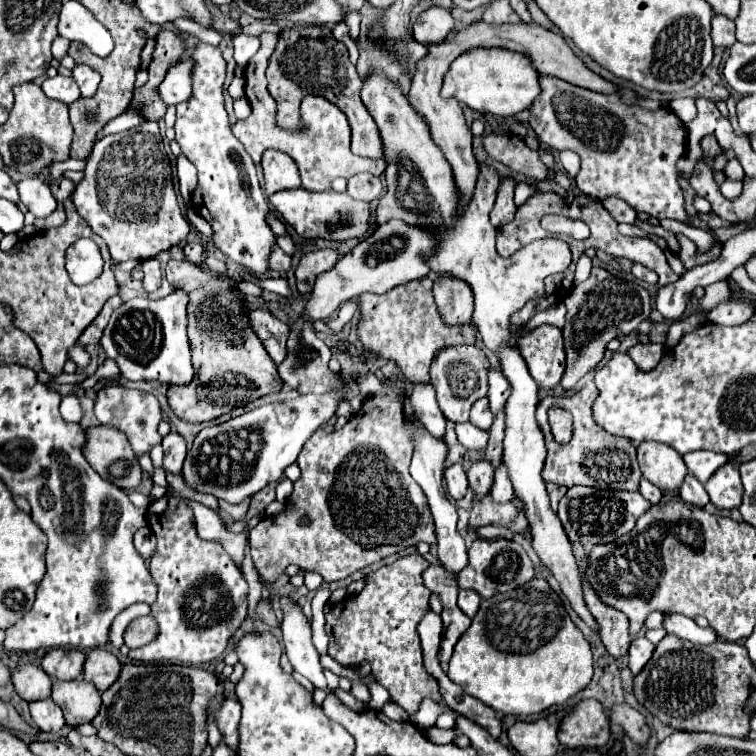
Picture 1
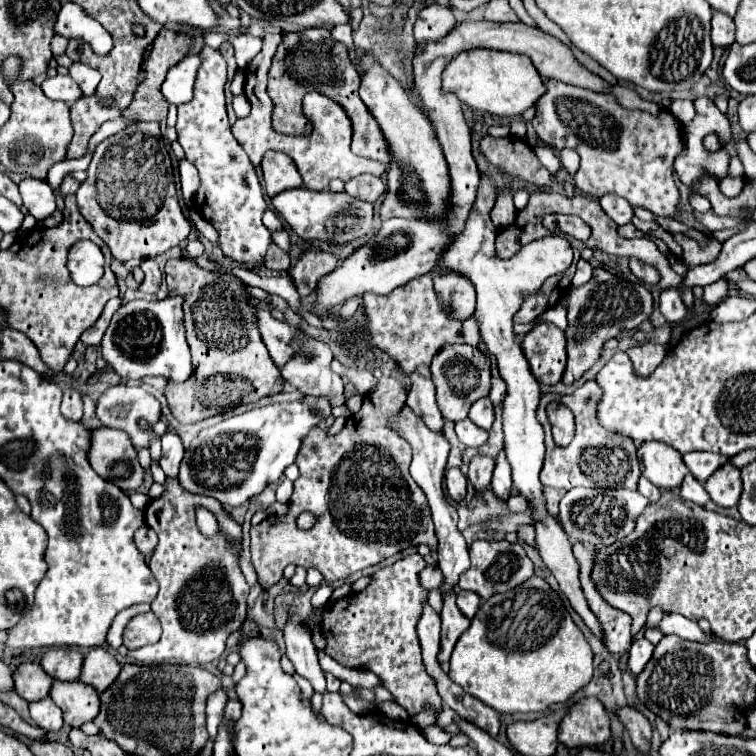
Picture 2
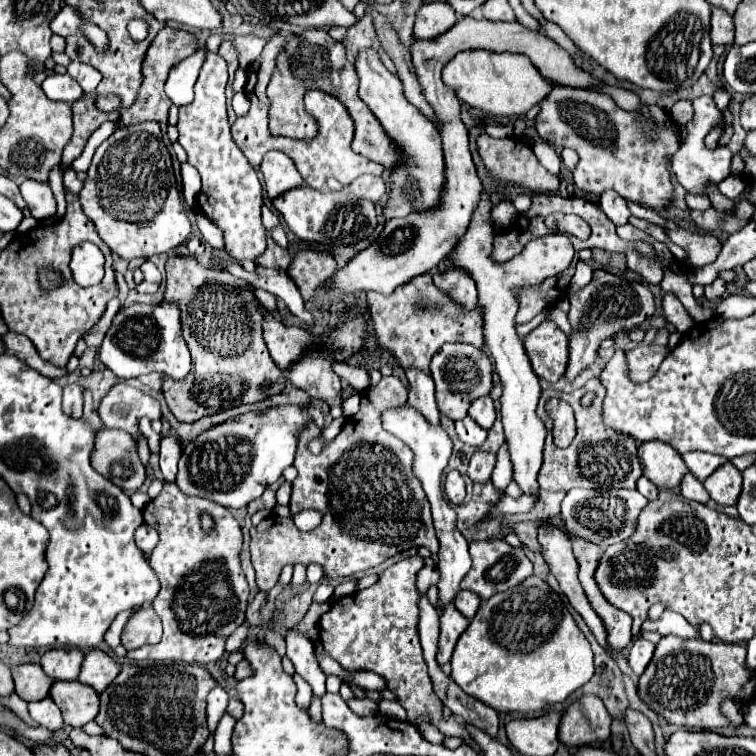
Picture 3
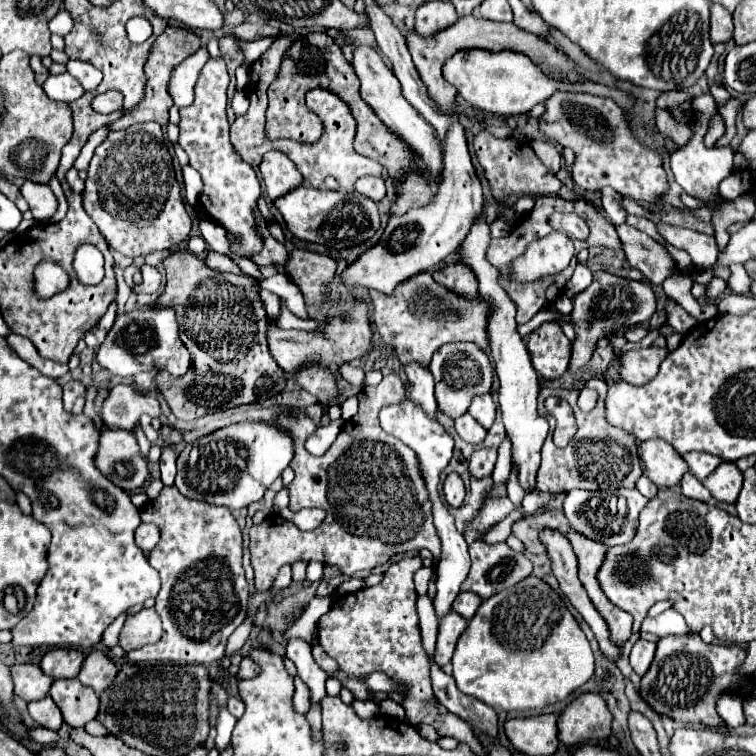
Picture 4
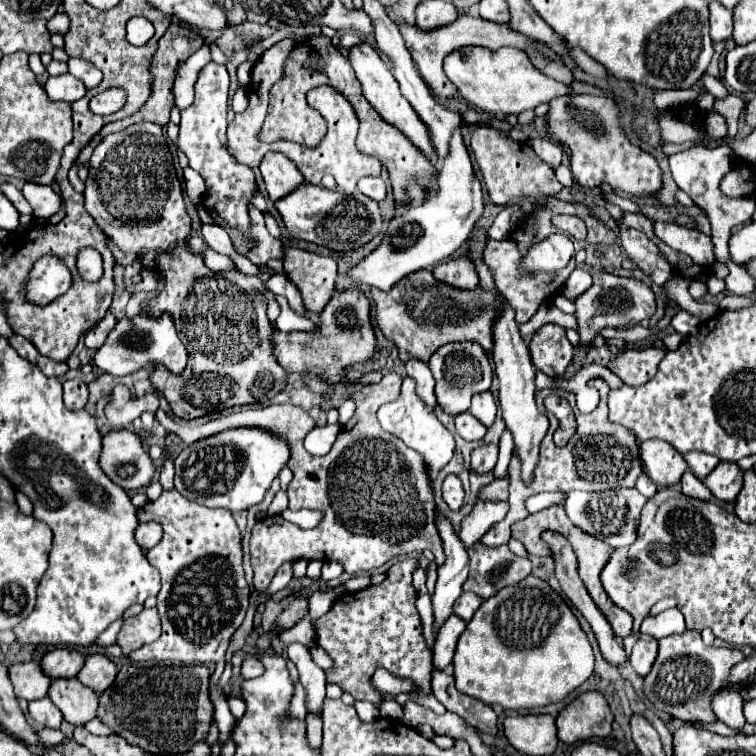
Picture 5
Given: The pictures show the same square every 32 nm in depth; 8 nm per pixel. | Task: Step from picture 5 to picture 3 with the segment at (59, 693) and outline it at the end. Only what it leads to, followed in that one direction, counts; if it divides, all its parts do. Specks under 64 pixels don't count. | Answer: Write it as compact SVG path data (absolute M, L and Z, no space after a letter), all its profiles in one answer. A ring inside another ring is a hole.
M56 680L50 688L50 698L62 710L64 722L74 728L82 728L98 714L98 694L78 680Z

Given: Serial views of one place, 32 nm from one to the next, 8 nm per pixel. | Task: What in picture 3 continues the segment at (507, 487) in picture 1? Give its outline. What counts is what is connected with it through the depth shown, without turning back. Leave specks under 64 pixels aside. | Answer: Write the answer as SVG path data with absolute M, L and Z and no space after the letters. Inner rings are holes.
M504 442L498 450L498 460L496 460L496 468L492 472L492 484L498 490L506 490L506 486L512 480L512 464L510 464L510 454L508 454L508 444Z

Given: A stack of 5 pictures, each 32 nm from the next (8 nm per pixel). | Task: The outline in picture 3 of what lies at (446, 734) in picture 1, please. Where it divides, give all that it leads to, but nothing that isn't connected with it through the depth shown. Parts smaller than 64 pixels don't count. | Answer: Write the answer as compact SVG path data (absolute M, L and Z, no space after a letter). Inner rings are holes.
M422 724L418 726L419 732L423 736L424 739L426 739L428 742L433 744L441 744L446 739L446 736L444 736L438 728L436 728L432 724Z

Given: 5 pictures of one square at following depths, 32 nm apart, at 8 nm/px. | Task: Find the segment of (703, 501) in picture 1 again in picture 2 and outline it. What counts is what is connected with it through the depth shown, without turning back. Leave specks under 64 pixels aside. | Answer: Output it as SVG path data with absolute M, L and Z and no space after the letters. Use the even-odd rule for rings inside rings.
M686 474L680 490L682 490L682 492L680 492L682 498L688 500L688 502L696 502L696 504L704 506L704 504L710 500L710 496L708 496L708 492L704 490L704 486L702 486L692 474Z

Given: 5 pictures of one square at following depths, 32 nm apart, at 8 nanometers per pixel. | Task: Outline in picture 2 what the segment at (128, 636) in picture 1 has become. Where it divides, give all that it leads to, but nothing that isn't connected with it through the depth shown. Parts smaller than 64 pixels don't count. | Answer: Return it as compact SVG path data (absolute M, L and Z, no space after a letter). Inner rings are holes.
M146 612L146 614L138 614L134 616L128 624L126 624L126 630L124 630L124 646L128 650L136 650L140 646L146 646L146 644L154 644L160 640L160 634L162 634L162 628L160 628L160 622L158 618L154 616L154 612Z

